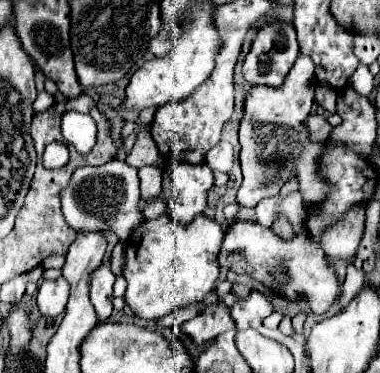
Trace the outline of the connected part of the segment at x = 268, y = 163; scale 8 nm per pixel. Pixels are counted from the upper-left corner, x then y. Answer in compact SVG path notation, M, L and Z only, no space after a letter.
M299 56L287 80L281 88L255 86L245 100L245 116L239 128L241 142L241 170L243 184L237 192L237 202L241 206L255 208L259 200L277 196L281 186L287 182L291 172L299 174L301 188L317 186L317 160L323 144L313 144L307 140L307 130L301 122L309 116L315 94L315 64L307 56Z

